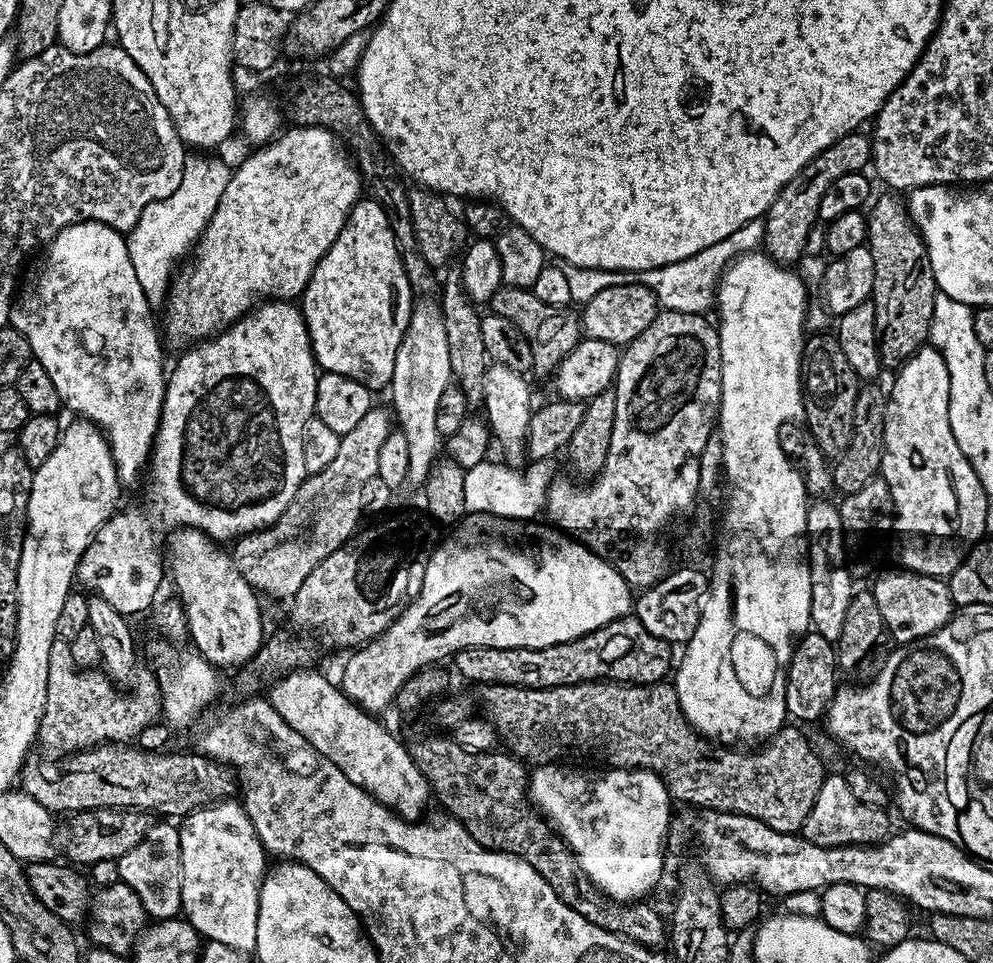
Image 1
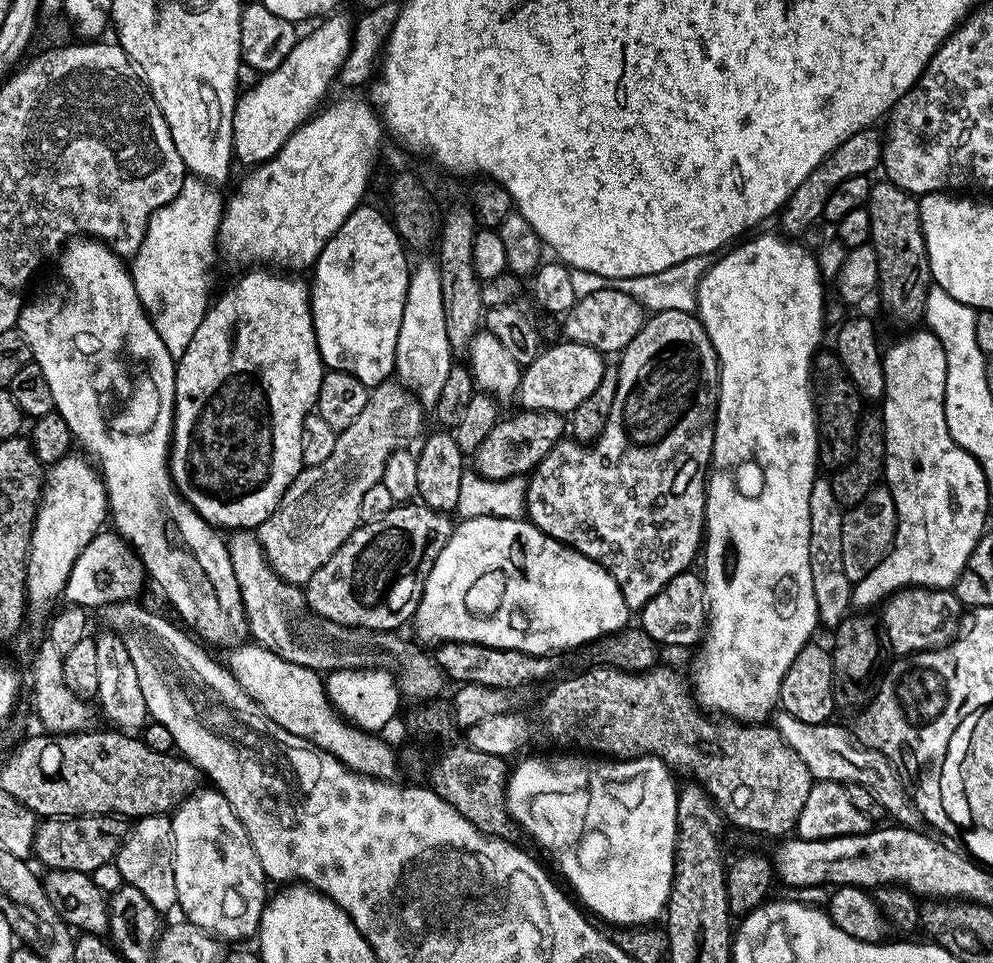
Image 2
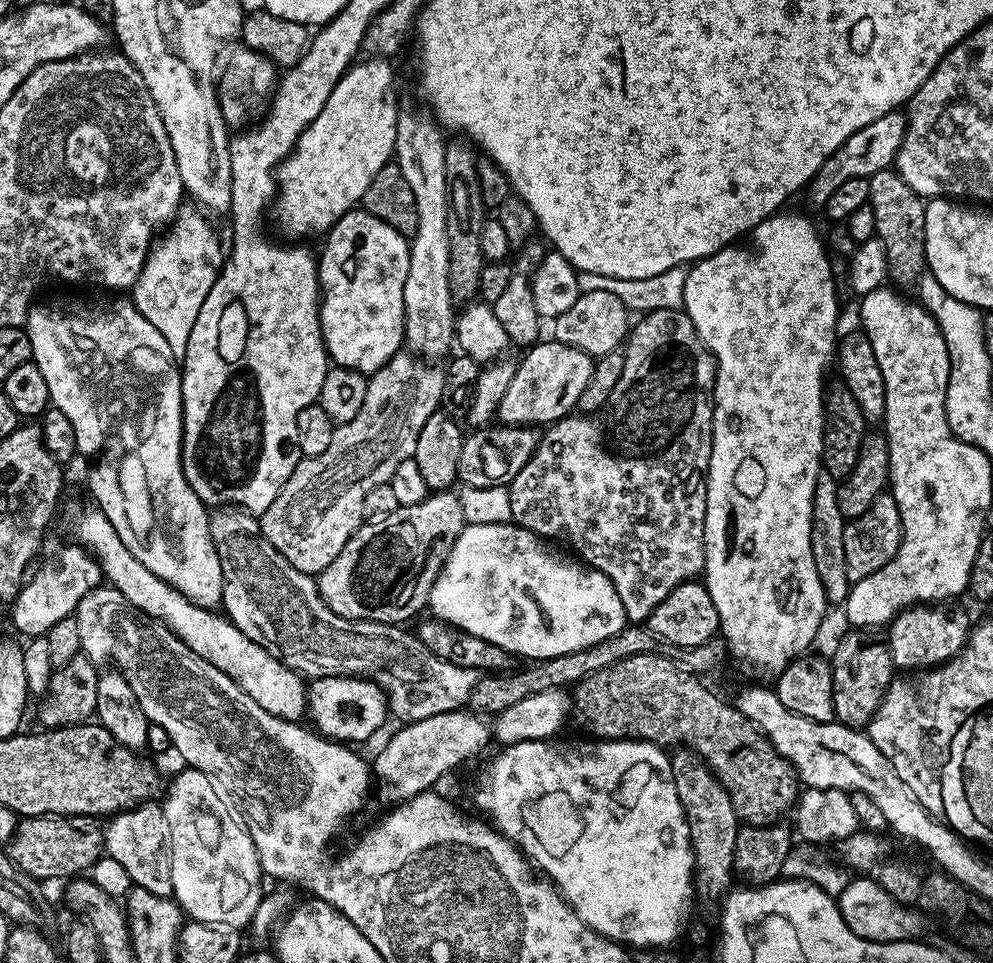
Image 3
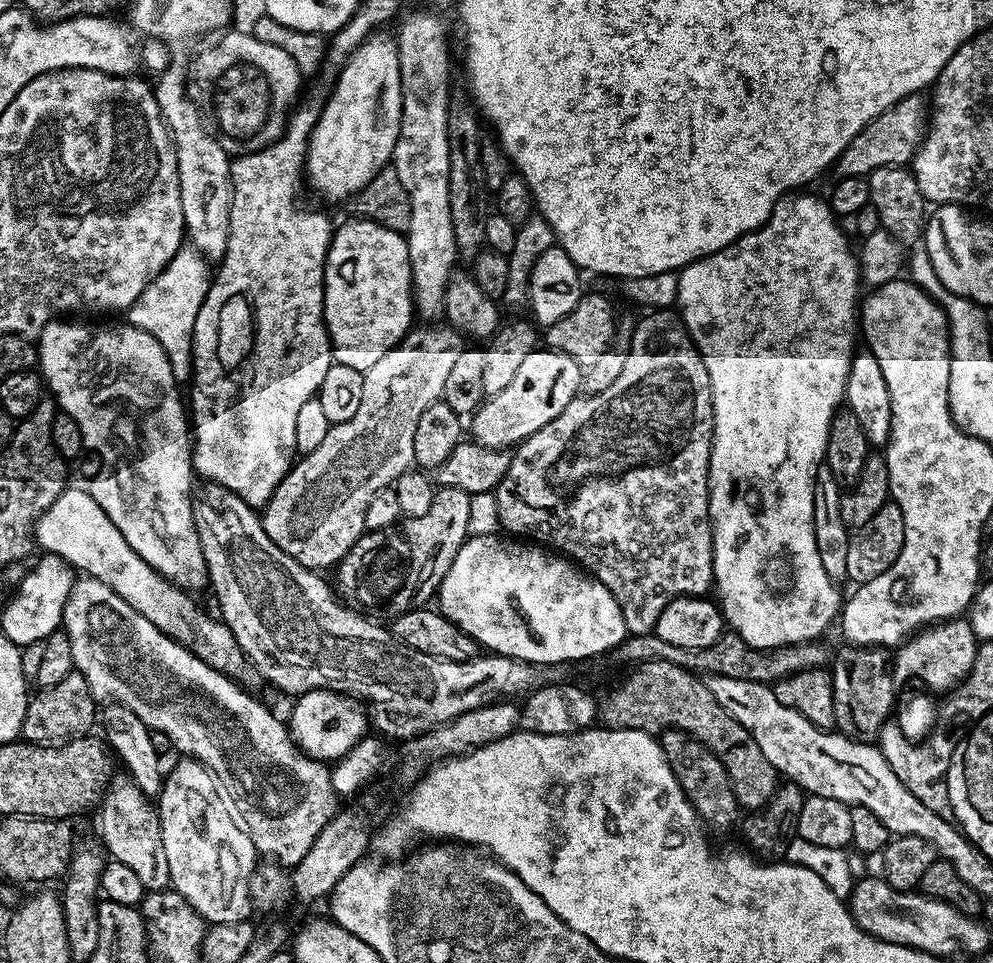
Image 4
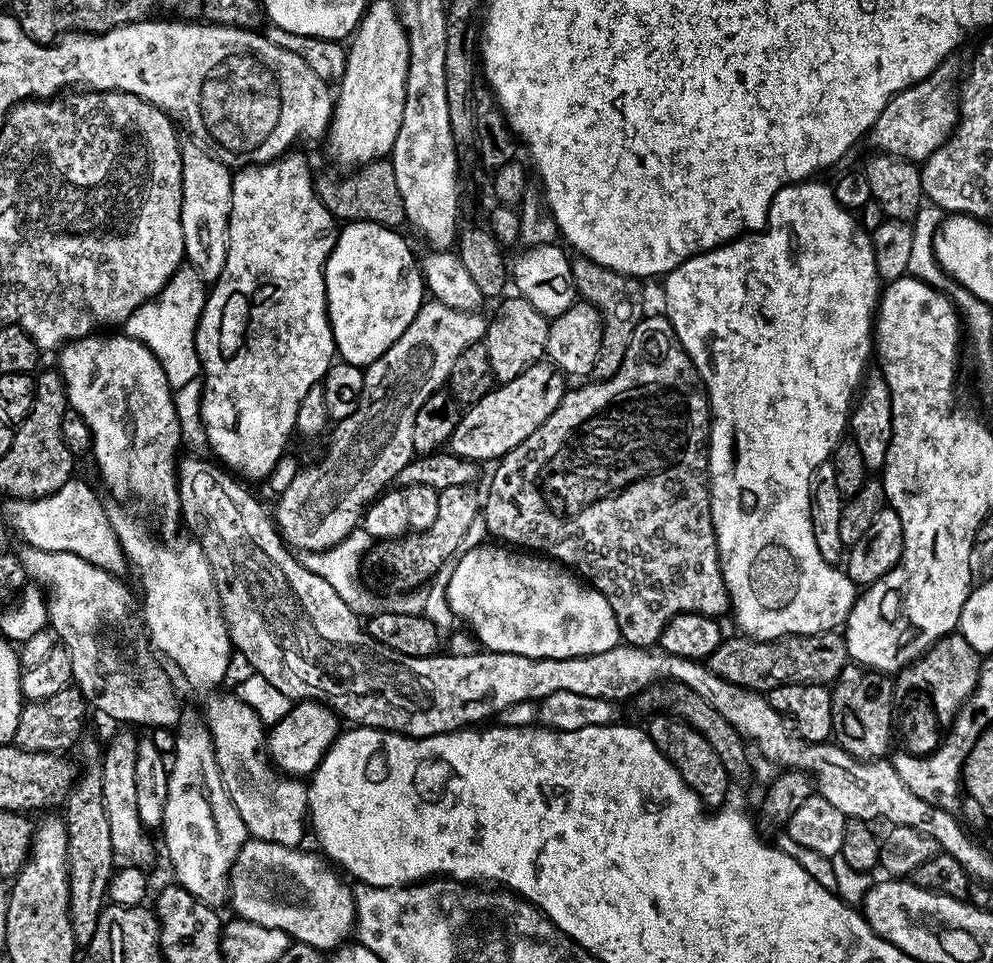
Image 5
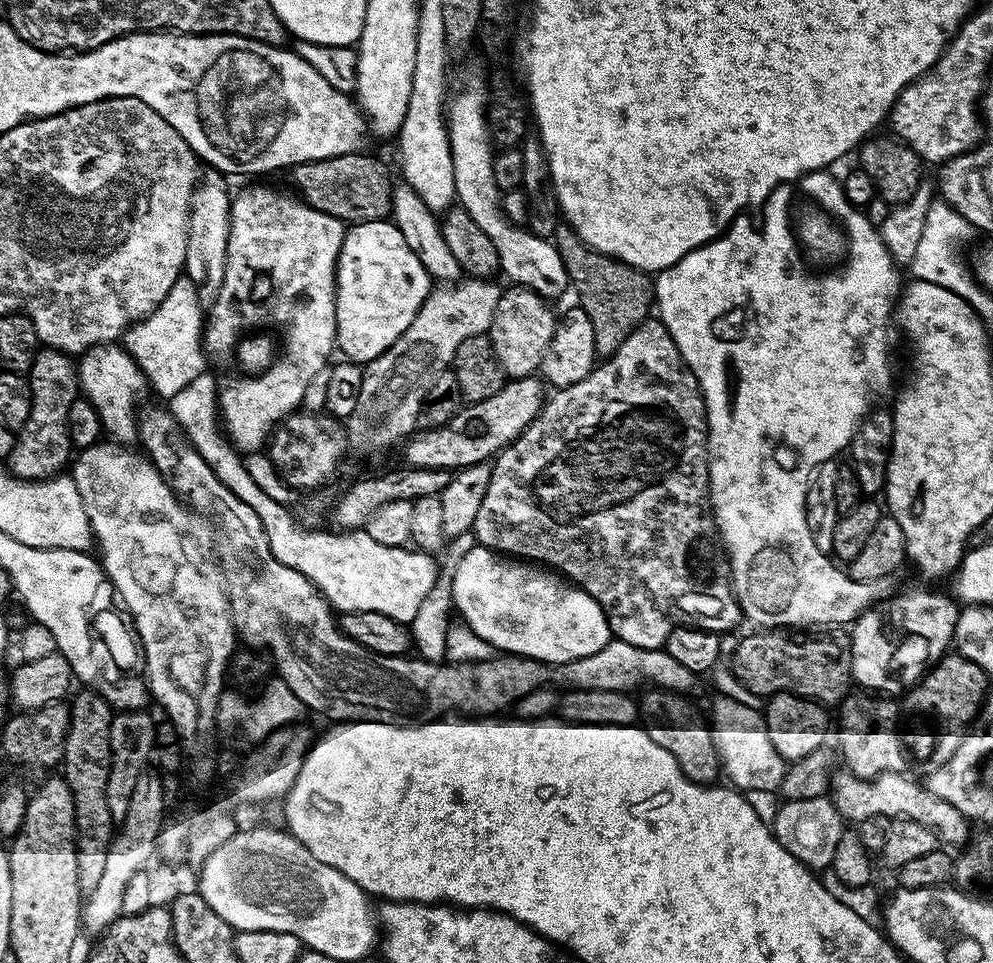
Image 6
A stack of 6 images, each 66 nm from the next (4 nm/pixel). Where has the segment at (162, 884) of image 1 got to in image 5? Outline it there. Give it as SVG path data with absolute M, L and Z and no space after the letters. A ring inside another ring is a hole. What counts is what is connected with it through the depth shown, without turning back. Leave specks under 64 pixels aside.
M124 730L103 749L102 802L106 802L106 819L110 822L110 842L121 861L129 865L147 866L152 860L152 840L138 818L138 786L134 786L134 766L138 762L138 736L135 731Z

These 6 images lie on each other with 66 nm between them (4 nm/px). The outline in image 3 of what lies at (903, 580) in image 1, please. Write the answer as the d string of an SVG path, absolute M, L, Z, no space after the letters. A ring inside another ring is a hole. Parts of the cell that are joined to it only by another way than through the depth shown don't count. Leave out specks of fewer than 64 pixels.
M960 602L913 604L911 608L903 608L887 625L886 643L890 658L900 670L927 670L945 664L963 652L968 633L973 627L974 620L968 617L967 610Z

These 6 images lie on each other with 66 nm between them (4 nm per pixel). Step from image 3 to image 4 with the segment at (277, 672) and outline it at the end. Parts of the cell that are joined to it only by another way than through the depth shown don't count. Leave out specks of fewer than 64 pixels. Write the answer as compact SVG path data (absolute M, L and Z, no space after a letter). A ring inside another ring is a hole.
M75 486L65 488L64 492L40 515L36 524L35 543L44 547L45 553L61 556L73 569L79 570L85 577L102 582L114 590L120 598L130 602L142 618L150 618L158 630L167 636L179 640L185 646L194 645L197 655L223 676L240 678L250 665L244 651L236 645L234 634L224 625L223 620L202 616L192 605L189 593L175 585L160 573L154 571L122 538L118 526L110 522L106 510L94 502L91 491Z

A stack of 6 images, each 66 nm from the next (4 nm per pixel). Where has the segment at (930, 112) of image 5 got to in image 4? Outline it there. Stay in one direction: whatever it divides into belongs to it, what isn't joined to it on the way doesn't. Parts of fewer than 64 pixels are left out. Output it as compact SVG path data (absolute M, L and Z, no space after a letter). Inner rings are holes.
M913 94L902 98L897 104L887 108L878 118L865 126L865 128L852 139L850 146L842 150L839 160L834 168L840 176L867 177L874 170L885 168L891 164L901 166L911 165L916 156L920 143L924 141L924 133L930 123L930 108L923 95Z

